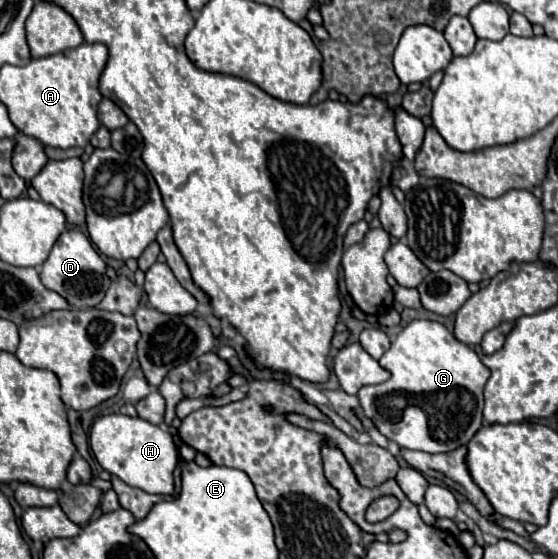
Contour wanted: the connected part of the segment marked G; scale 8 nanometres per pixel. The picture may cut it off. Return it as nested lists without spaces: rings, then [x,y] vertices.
[[[416,319],[408,323],[390,349],[380,357],[380,365],[386,367],[392,377],[378,385],[366,385],[358,391],[358,399],[364,415],[376,425],[376,429],[390,441],[404,449],[424,453],[450,453],[462,445],[468,445],[472,437],[482,429],[482,407],[484,407],[484,385],[490,371],[482,365],[480,357],[472,347],[454,339],[454,335],[436,321]]]

